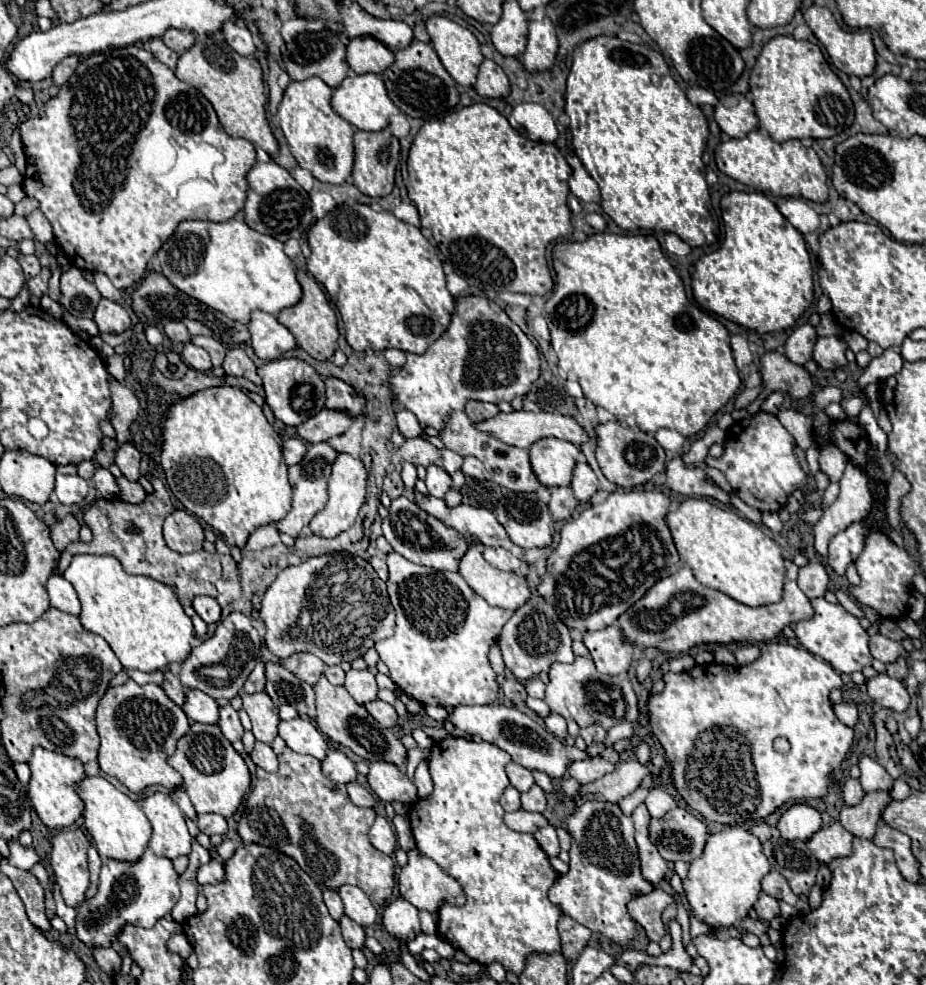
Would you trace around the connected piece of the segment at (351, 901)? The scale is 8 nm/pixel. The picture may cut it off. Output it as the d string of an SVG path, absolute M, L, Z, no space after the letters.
M342 886L338 890L344 908L346 908L346 916L350 916L354 922L358 922L360 926L374 926L378 920L378 912L372 906L370 898L356 886Z

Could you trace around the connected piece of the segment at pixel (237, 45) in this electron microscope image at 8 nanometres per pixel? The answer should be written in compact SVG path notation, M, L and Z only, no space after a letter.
M228 20L222 26L226 42L240 54L240 56L252 56L256 52L256 44L252 40L252 32L248 26L244 26L240 20Z

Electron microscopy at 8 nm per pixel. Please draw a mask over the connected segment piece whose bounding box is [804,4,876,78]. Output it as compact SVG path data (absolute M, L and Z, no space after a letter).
M810 6L808 10L804 10L804 20L806 24L812 28L814 36L820 40L820 44L826 48L832 64L846 72L846 74L856 74L856 76L870 76L876 68L876 50L874 50L874 44L872 44L872 34L868 30L864 32L848 32L848 30L842 30L836 22L836 18L832 16L832 12L828 8L822 8L822 6Z

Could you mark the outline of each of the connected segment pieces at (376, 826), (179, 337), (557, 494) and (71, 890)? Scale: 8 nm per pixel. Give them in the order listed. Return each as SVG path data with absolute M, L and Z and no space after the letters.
M376 816L368 836L370 836L370 842L372 842L374 848L378 848L380 852L384 852L388 856L394 854L394 850L396 850L396 834L394 834L394 830L392 830L392 826L390 826L390 822L386 818Z
M170 322L170 324L164 324L164 334L174 340L174 342L190 342L190 334L186 330L186 326L182 322Z
M550 488L550 504L548 504L554 522L568 520L576 508L576 498L572 496L572 488Z
M68 830L52 838L50 870L62 888L62 896L68 906L84 902L84 894L90 888L88 874L88 838L82 830Z

